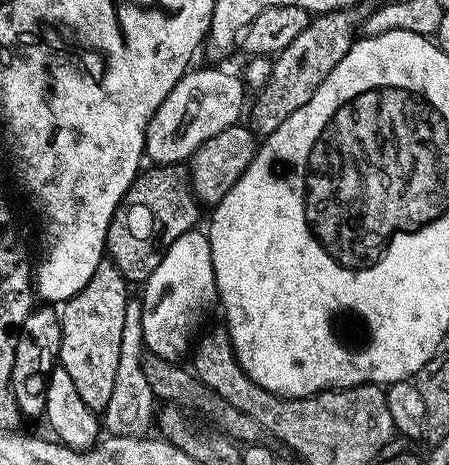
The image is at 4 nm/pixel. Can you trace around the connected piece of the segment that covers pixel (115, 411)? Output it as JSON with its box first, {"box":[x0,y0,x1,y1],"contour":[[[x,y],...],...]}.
{"box":[101,300,157,438],"contour":[[[139,300],[128,301],[125,308],[125,328],[121,328],[121,360],[117,360],[117,376],[113,379],[113,393],[109,404],[101,412],[101,422],[108,435],[142,438],[152,429],[157,418],[157,401],[147,377],[144,375],[142,360],[145,355],[141,316],[143,304]]]}

